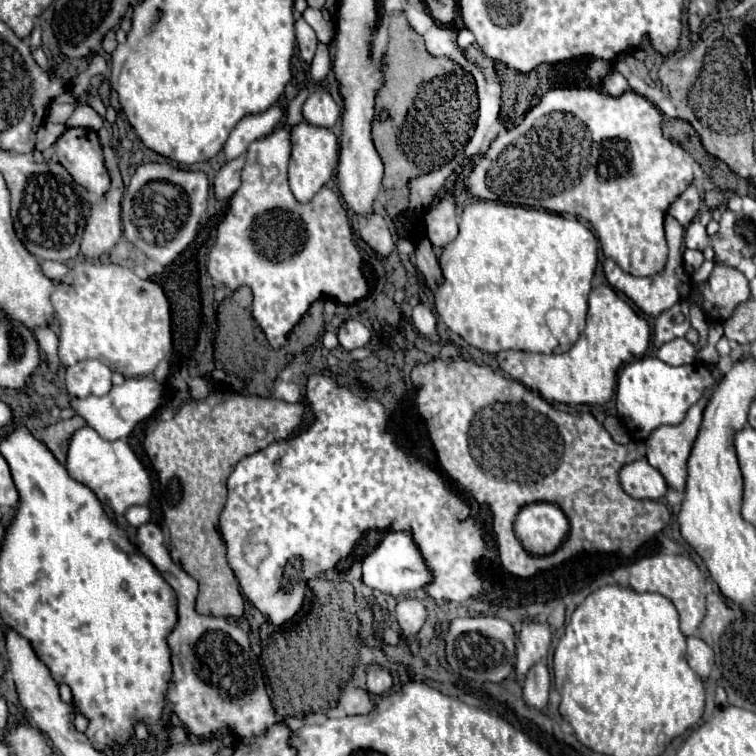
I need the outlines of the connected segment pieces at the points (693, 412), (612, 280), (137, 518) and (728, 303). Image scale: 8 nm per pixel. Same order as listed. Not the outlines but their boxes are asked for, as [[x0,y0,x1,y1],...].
[[646,389,712,491],[604,215,692,317],[126,505,150,527],[702,263,750,323]]

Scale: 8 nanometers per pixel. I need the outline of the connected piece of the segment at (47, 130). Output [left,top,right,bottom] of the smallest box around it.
[36,123,66,151]

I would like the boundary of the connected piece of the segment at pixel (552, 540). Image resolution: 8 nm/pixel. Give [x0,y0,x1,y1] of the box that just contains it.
[514,503,568,555]

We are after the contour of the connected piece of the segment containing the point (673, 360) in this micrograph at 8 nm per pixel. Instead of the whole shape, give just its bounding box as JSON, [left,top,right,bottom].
[656,339,696,365]

